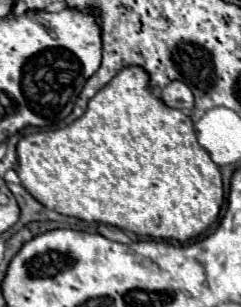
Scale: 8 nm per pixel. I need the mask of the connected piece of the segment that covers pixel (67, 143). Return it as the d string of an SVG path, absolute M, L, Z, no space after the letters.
M124 67L104 89L100 89L90 101L88 101L88 109L86 113L76 119L74 123L66 125L64 129L56 129L56 131L38 131L38 133L30 133L26 137L20 139L18 143L18 177L24 185L24 189L36 199L40 201L44 207L60 213L60 215L68 215L68 217L76 217L82 221L94 221L94 223L106 223L118 229L128 229L136 235L150 235L154 239L168 239L168 241L192 241L196 237L200 237L216 219L224 201L224 187L222 187L222 175L218 165L210 159L208 151L198 143L196 139L196 131L192 127L192 119L180 111L180 109L172 109L166 107L160 99L156 99L150 89L148 89L148 75L142 67Z

